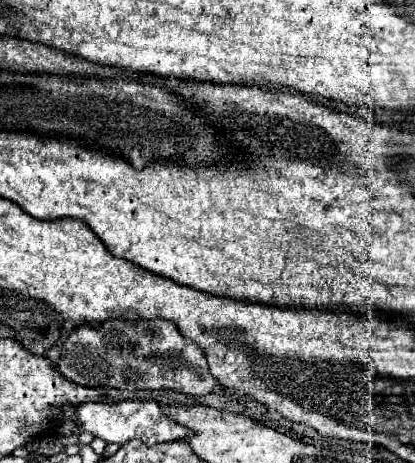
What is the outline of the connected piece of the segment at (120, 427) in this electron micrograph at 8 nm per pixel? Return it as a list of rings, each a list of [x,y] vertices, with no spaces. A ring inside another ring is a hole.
[[[125,400],[125,402],[85,402],[77,406],[77,426],[83,432],[91,432],[93,436],[105,440],[105,442],[115,442],[115,444],[125,444],[127,440],[141,440],[147,446],[153,446],[157,442],[173,442],[181,440],[185,436],[191,436],[191,432],[179,424],[175,424],[171,418],[167,418],[155,400]]]

